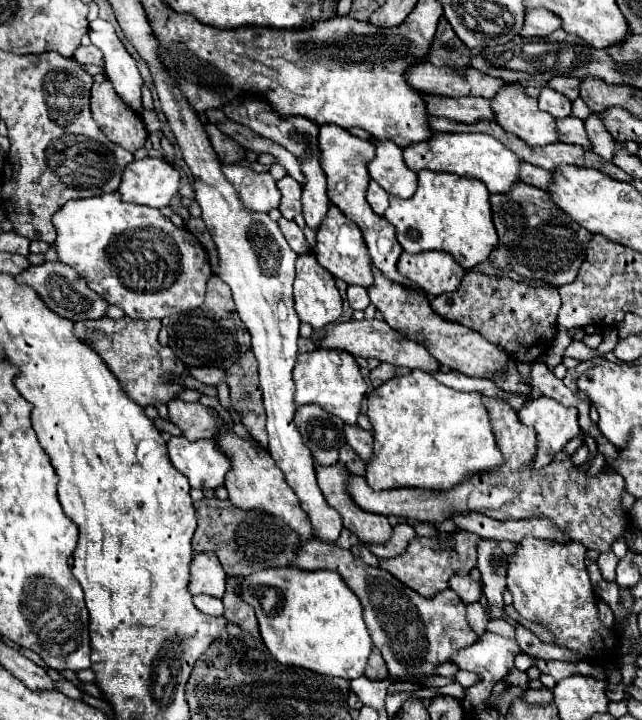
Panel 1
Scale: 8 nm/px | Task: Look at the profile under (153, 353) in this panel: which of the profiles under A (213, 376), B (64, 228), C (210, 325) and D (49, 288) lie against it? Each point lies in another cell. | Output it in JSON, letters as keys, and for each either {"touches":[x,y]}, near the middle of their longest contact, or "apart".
{"A":{"touches":[187,370]},"B":{"touches":[142,318]},"C":{"touches":[176,355]},"D":{"touches":[89,318]}}

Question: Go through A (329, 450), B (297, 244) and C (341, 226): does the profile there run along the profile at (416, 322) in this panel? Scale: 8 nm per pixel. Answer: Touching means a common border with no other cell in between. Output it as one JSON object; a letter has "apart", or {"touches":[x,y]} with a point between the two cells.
{"A":"apart","B":"apart","C":{"touches":[373,276]}}

